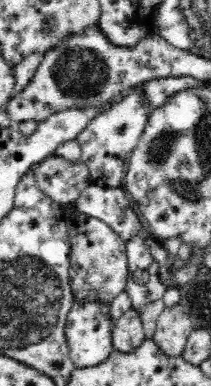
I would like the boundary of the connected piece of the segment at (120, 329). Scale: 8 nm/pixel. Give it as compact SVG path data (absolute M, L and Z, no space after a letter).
M134 308L123 311L114 321L112 331L113 348L117 351L134 351L146 339L140 313Z

